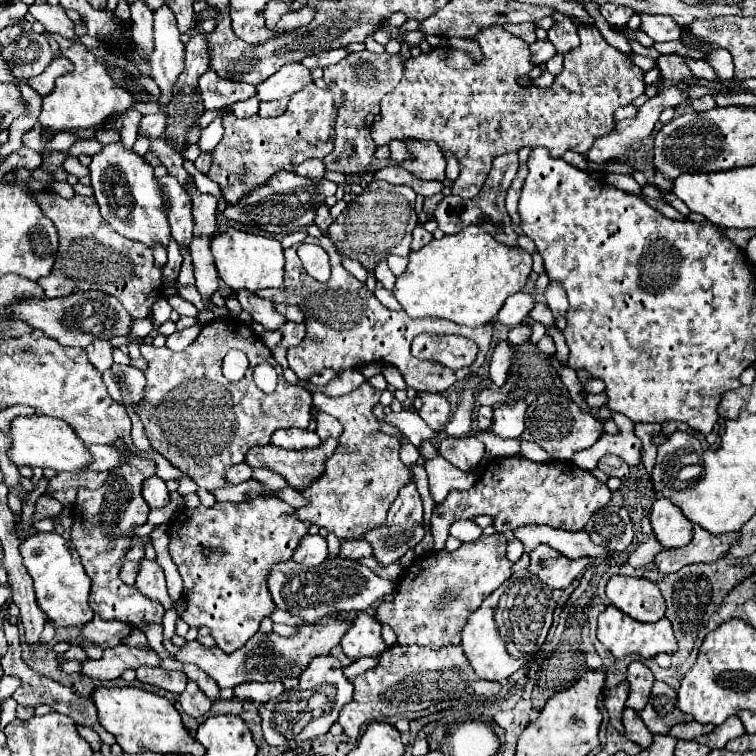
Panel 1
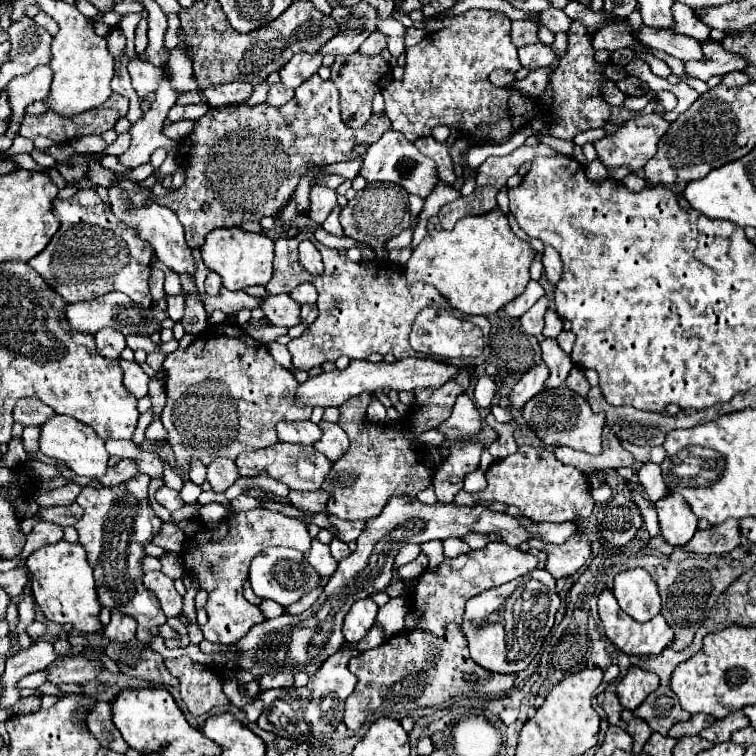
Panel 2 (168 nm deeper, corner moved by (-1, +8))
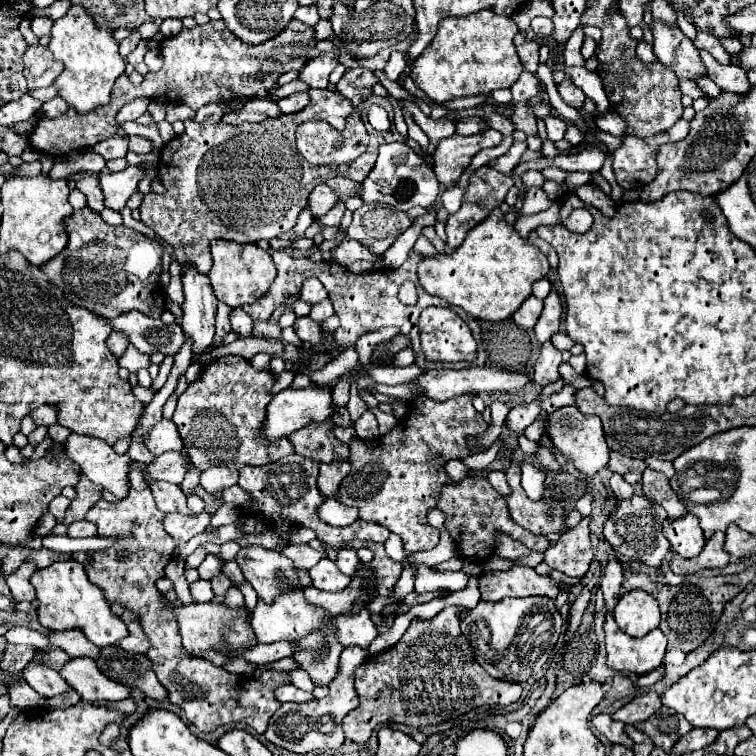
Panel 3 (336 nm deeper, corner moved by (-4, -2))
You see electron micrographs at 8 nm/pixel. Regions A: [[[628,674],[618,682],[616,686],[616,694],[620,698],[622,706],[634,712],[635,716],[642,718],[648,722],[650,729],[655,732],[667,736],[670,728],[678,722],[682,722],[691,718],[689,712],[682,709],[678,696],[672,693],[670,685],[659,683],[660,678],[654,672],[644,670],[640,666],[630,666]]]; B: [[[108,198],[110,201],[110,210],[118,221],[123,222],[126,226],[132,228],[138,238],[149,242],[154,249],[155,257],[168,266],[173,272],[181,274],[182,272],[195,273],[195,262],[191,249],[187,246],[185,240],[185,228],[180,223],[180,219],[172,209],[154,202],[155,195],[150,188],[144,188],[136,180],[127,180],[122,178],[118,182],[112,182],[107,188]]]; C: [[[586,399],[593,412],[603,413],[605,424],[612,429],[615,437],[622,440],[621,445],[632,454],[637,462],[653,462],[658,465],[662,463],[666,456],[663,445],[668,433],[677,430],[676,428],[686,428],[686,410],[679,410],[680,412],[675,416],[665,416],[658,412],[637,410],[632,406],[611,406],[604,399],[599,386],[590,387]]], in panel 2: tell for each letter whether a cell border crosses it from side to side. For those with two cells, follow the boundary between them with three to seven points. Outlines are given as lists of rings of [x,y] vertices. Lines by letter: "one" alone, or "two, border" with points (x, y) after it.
A: two, border (659, 683), (646, 697), (633, 711)
B: one
C: two, border (622, 440), (628, 440), (641, 446), (662, 447)

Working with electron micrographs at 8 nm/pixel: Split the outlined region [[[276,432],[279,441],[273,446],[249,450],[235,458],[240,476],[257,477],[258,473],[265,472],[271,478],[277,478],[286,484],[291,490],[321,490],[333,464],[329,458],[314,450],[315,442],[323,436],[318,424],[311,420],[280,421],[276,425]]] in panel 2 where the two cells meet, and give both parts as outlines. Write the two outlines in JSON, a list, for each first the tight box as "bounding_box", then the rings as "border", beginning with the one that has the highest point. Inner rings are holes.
[{"bounding_box":[276,420,323,445],"border":[[[311,420],[280,421],[276,432],[280,442],[298,445],[314,445],[323,436],[318,424]]]},{"bounding_box":[235,442,332,491],"border":[[[276,442],[273,446],[264,449],[249,450],[235,458],[240,476],[257,477],[258,473],[265,472],[271,478],[277,478],[291,490],[317,491],[321,490],[328,473],[332,468],[332,461],[323,457],[322,453],[314,450],[314,445],[298,445],[287,442]]]}]

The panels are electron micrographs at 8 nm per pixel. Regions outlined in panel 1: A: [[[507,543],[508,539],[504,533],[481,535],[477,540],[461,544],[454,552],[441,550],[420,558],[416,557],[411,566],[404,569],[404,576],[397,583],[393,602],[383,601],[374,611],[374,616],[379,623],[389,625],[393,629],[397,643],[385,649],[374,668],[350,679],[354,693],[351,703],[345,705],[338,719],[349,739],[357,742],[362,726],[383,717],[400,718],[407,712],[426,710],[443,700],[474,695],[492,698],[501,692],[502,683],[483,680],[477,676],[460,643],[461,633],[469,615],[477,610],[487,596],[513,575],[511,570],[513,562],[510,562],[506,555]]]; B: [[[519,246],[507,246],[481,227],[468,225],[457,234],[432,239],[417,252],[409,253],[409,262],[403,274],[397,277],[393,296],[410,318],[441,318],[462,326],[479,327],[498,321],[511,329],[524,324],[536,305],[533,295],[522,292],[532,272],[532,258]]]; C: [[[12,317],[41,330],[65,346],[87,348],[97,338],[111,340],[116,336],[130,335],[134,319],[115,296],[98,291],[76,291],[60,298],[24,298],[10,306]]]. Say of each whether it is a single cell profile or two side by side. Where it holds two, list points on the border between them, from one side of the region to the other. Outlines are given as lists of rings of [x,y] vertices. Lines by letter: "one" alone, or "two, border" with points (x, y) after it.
A: two, border (396, 644), (414, 643), (434, 648), (450, 644), (459, 645)
B: two, border (520, 291), (513, 293), (504, 302), (497, 312), (496, 320)
C: one

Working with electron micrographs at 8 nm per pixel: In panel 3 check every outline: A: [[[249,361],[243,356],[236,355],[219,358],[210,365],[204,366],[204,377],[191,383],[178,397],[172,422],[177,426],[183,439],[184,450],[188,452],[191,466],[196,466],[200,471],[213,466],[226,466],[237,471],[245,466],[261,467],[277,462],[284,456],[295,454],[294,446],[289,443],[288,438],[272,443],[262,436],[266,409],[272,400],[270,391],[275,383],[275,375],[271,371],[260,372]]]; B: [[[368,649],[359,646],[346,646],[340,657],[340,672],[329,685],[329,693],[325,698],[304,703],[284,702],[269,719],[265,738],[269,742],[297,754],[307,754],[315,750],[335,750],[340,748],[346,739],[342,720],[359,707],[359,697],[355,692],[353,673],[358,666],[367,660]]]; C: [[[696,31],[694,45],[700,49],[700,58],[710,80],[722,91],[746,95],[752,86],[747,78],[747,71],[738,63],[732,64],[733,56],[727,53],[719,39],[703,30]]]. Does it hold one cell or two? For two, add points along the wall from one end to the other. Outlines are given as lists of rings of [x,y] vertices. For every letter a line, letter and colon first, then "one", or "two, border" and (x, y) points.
A: one
B: one
C: two, border (700, 49), (703, 48), (708, 51), (721, 63), (731, 63)

